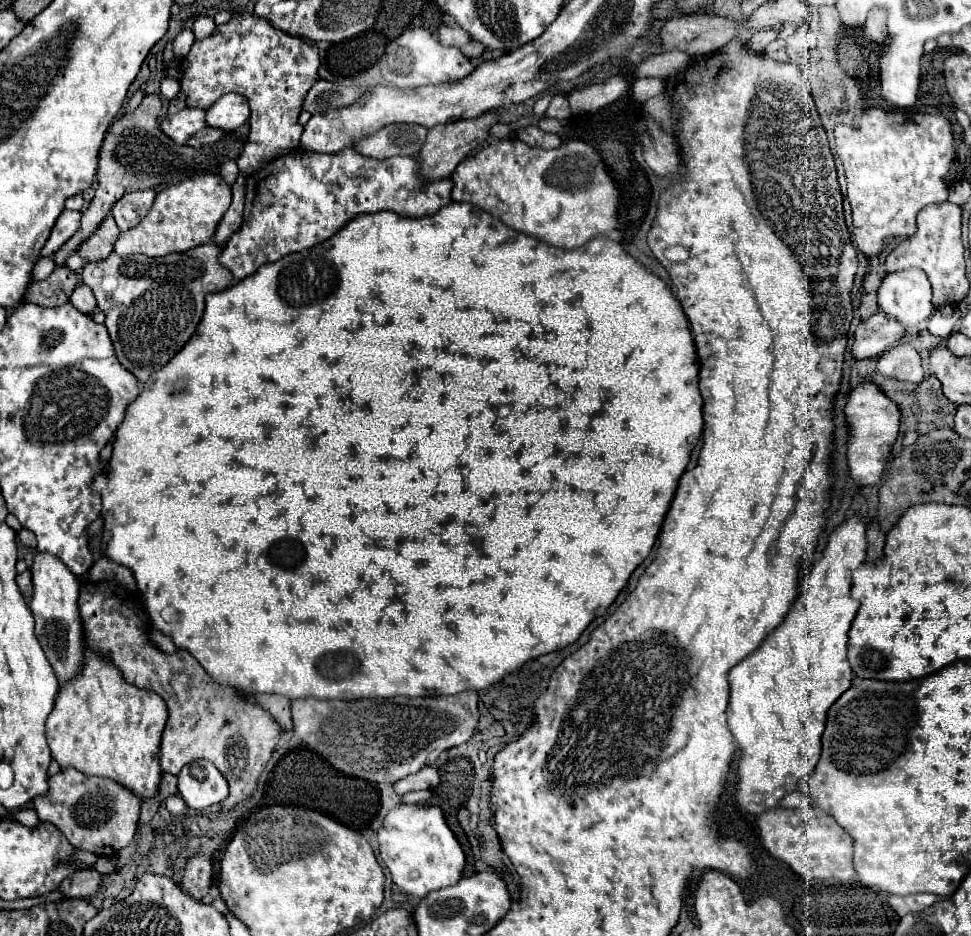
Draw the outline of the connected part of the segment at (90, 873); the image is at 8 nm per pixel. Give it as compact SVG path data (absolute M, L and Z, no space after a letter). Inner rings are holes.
M94 868L78 871L61 883L61 893L75 899L88 899L99 890L101 874ZM93 887L93 891L91 891Z

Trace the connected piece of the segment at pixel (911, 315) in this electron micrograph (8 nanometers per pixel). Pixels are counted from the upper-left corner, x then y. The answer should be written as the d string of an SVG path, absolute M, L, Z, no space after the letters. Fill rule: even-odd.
M903 269L887 273L877 291L879 311L903 327L921 325L933 311L931 285L921 269Z

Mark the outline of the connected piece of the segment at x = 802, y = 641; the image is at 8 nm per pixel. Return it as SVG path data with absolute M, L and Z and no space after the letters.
M853 515L849 519L845 519L843 523L839 523L833 533L829 535L827 539L827 545L823 549L823 555L821 559L817 559L811 567L802 566L799 575L799 593L791 605L791 611L785 615L783 623L759 645L757 651L753 651L751 655L747 655L743 661L739 661L731 671L729 671L729 683L731 683L731 699L729 699L729 707L727 707L727 715L729 715L729 729L737 741L737 747L741 751L741 757L739 757L739 765L737 765L737 785L735 785L735 803L739 809L751 813L751 815L761 815L765 813L767 809L773 809L777 807L777 803L791 791L795 791L799 787L799 781L803 781L817 765L819 761L819 753L821 753L821 733L825 729L825 715L827 715L827 709L835 703L837 697L841 697L849 685L851 685L851 667L849 667L849 661L847 661L847 631L851 627L851 621L853 617L857 615L857 609L859 609L859 601L851 599L849 595L849 589L851 589L851 571L859 569L861 561L865 559L865 549L867 549L867 523L861 515Z

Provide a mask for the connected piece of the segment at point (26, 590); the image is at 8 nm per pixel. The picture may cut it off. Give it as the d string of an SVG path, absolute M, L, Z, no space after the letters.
M29 569L17 575L17 585L19 585L19 589L21 589L21 593L25 597L31 597L31 593L33 593L33 581L31 581L31 571Z

